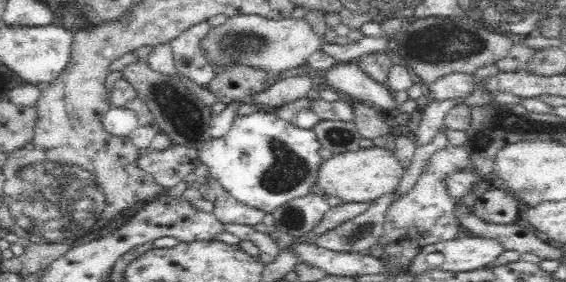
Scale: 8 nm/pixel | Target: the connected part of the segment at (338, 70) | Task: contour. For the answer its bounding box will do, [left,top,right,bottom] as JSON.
[323,62,396,110]

